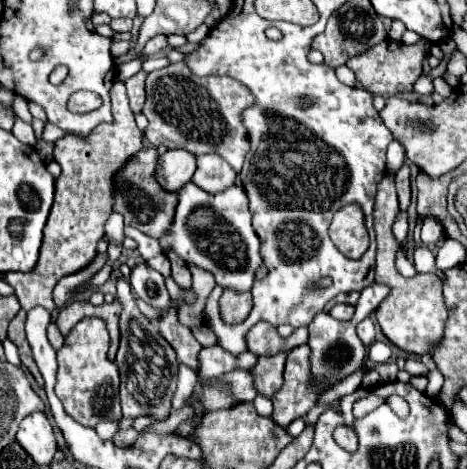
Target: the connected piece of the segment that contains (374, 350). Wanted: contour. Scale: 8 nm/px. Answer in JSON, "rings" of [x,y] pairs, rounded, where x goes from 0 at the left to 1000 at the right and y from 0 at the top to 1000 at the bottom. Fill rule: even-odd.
{"rings":[[[803,729],[792,736],[788,746],[790,763],[805,774],[827,774],[839,751],[833,733],[822,729]]]}

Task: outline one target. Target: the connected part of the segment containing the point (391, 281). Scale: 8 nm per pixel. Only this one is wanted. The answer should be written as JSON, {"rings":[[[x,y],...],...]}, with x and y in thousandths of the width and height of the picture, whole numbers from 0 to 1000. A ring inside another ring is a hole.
{"rings":[[[831,369],[814,394],[809,394],[809,416],[801,433],[801,493],[805,493],[805,518],[809,518],[809,539],[805,539],[805,599],[822,603],[835,612],[835,629],[814,646],[805,659],[805,680],[822,706],[822,714],[861,748],[869,753],[921,753],[934,736],[946,727],[951,693],[959,680],[959,659],[951,650],[946,633],[946,595],[929,582],[908,582],[891,586],[882,595],[861,591],[848,569],[848,531],[852,518],[839,501],[839,475],[852,454],[852,420],[844,403],[844,373]]]}

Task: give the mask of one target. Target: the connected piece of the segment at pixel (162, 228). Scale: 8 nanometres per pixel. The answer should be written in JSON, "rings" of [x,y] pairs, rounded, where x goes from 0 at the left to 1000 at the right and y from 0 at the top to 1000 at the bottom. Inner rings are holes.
{"rings":[[[330,313],[304,318],[283,343],[274,343],[274,352],[244,382],[244,399],[248,399],[244,450],[266,458],[270,480],[283,480],[304,497],[343,510],[368,484],[368,463],[381,437],[381,412],[360,412],[338,394],[334,348],[338,348],[338,322]]]}

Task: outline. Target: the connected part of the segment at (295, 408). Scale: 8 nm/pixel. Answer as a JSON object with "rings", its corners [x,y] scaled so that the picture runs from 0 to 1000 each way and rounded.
{"rings":[[[642,736],[612,761],[608,821],[591,842],[582,842],[587,876],[578,893],[612,915],[630,893],[660,885],[677,864],[677,838],[681,829],[668,825],[664,804],[664,740]]]}

